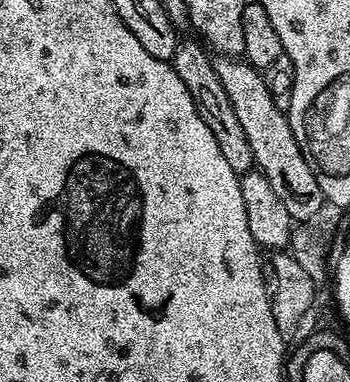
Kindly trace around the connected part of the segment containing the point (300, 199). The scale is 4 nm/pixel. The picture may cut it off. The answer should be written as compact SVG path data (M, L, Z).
M216 55L214 57L217 78L221 78L221 86L225 86L225 94L229 94L229 102L233 102L233 110L241 121L241 130L245 130L245 138L249 138L249 150L254 167L269 178L269 186L285 210L289 210L292 221L306 222L317 216L325 208L323 191L317 186L317 178L313 178L313 170L309 170L309 162L305 162L305 153L297 146L297 138L287 121L287 113L273 106L273 98L269 98L269 89L263 81L260 69L247 63L242 58Z

